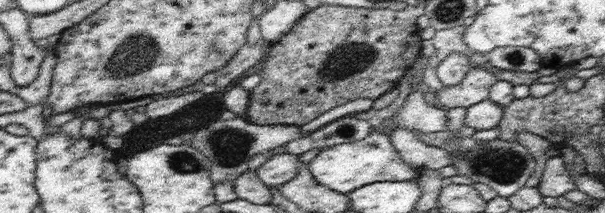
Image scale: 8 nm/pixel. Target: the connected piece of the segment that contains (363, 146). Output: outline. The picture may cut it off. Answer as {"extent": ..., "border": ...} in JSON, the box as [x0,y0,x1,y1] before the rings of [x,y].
{"extent":[308,129,420,194],"border":[[[375,129],[360,141],[339,144],[320,151],[319,155],[308,163],[308,166],[310,173],[320,185],[341,194],[349,194],[359,187],[379,181],[415,180],[420,174],[420,171],[410,167],[402,160],[400,153],[396,152],[396,147],[392,145],[391,132]]]}

